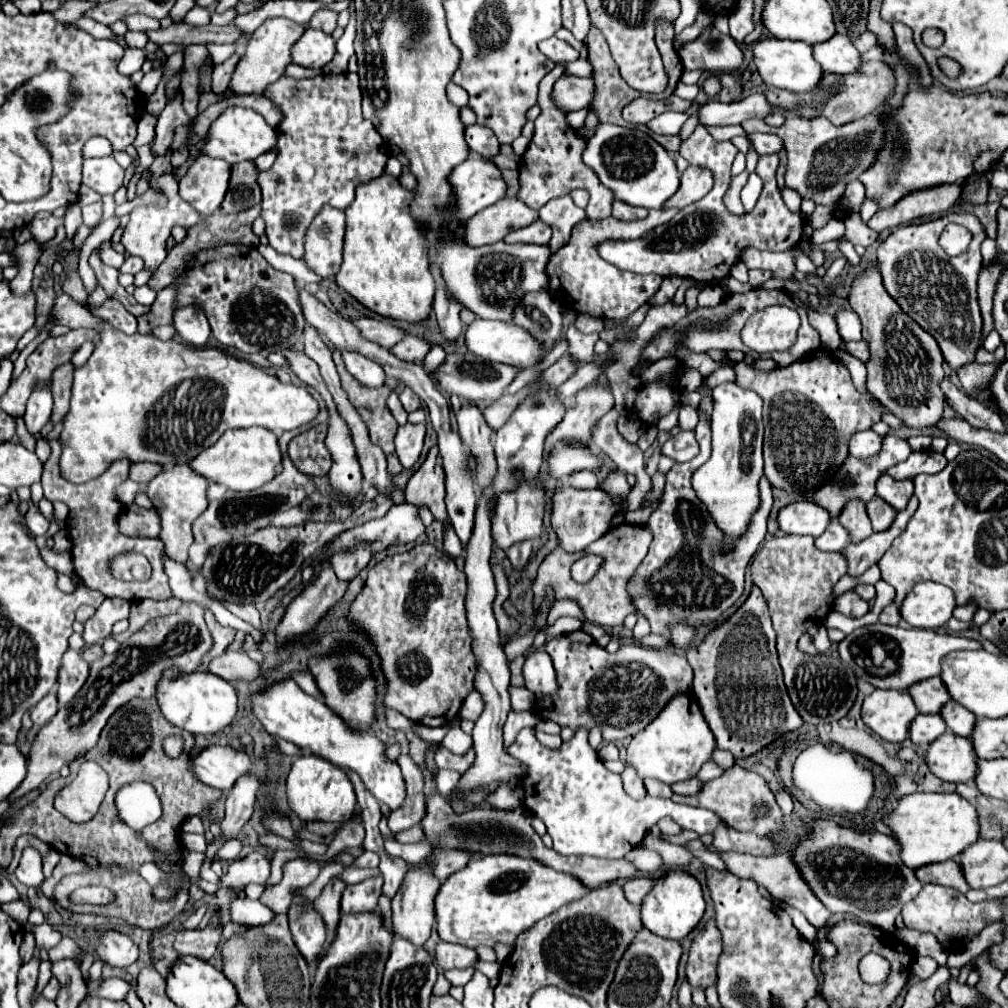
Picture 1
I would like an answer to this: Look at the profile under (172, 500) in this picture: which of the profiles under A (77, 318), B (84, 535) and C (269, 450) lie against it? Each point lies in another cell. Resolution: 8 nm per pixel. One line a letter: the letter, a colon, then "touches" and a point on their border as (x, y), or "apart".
A: touches (176, 465)
B: touches (163, 546)
C: touches (205, 477)

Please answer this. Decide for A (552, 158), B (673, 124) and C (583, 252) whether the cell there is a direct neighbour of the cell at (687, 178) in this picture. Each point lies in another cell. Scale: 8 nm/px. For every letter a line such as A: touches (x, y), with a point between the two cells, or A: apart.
A: apart
B: apart
C: touches (670, 208)

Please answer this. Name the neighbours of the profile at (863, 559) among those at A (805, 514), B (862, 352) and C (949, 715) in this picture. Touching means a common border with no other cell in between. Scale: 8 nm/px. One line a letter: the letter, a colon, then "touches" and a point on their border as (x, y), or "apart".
A: apart
B: apart
C: apart

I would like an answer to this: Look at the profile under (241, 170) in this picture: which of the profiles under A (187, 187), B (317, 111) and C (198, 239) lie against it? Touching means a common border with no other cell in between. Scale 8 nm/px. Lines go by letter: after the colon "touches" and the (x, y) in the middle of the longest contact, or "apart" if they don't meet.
A: touches (227, 188)
B: touches (260, 187)
C: touches (240, 211)

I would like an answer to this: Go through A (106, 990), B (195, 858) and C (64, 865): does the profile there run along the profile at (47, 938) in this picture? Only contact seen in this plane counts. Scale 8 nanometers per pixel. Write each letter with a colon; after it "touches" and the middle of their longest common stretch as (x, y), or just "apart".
A: apart
B: apart
C: apart

